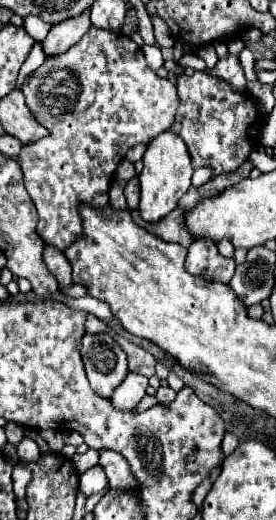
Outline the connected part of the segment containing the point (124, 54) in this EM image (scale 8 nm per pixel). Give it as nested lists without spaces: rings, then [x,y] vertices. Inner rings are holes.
[[[90,26],[82,40],[68,48],[68,52],[48,56],[38,70],[26,76],[22,92],[30,112],[48,130],[48,136],[42,140],[24,144],[18,156],[24,172],[24,186],[38,210],[36,232],[46,244],[66,250],[82,234],[82,216],[78,206],[88,204],[90,208],[100,210],[110,204],[108,190],[112,186],[116,166],[124,160],[128,148],[140,142],[146,144],[172,126],[178,108],[178,92],[168,78],[160,78],[148,68],[142,50],[128,36],[94,26]]]

